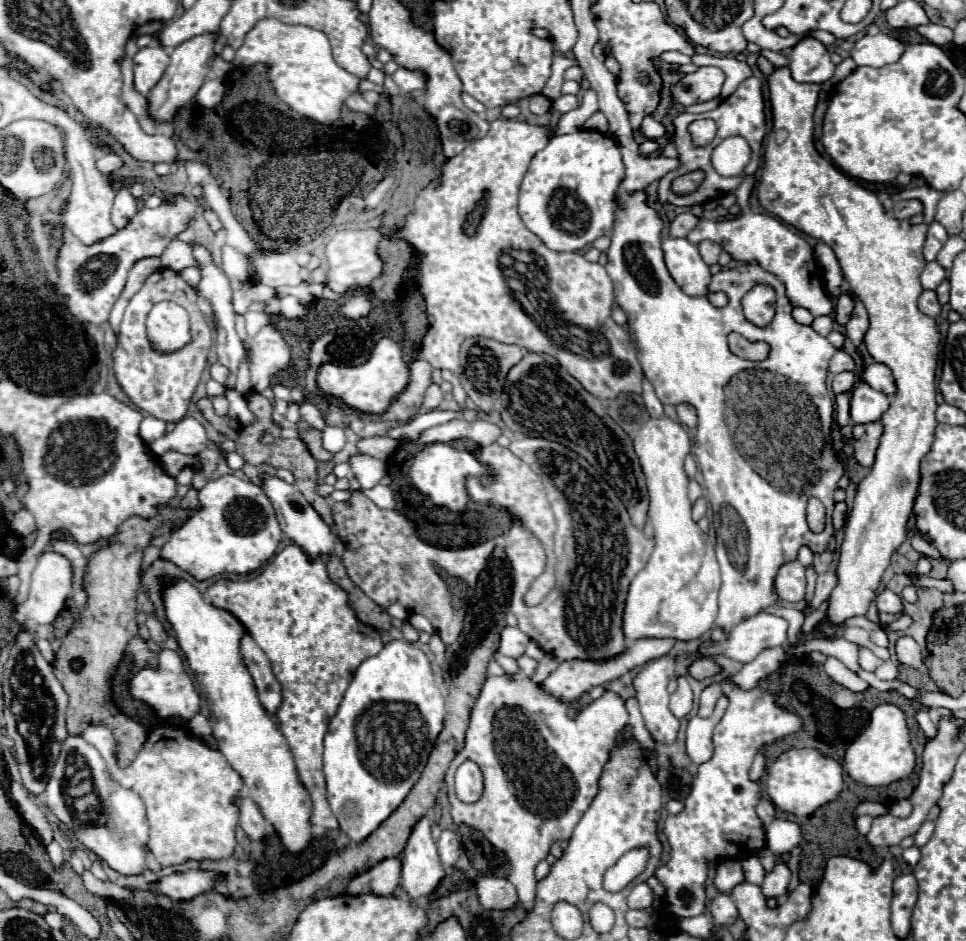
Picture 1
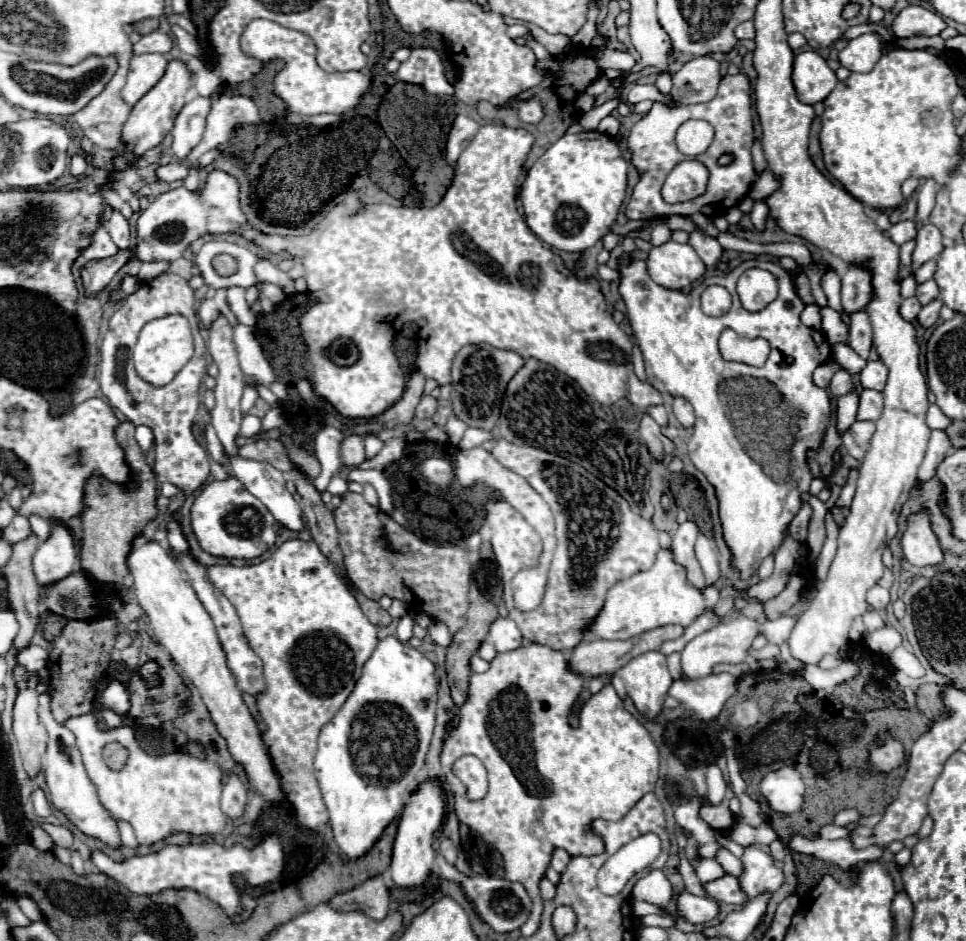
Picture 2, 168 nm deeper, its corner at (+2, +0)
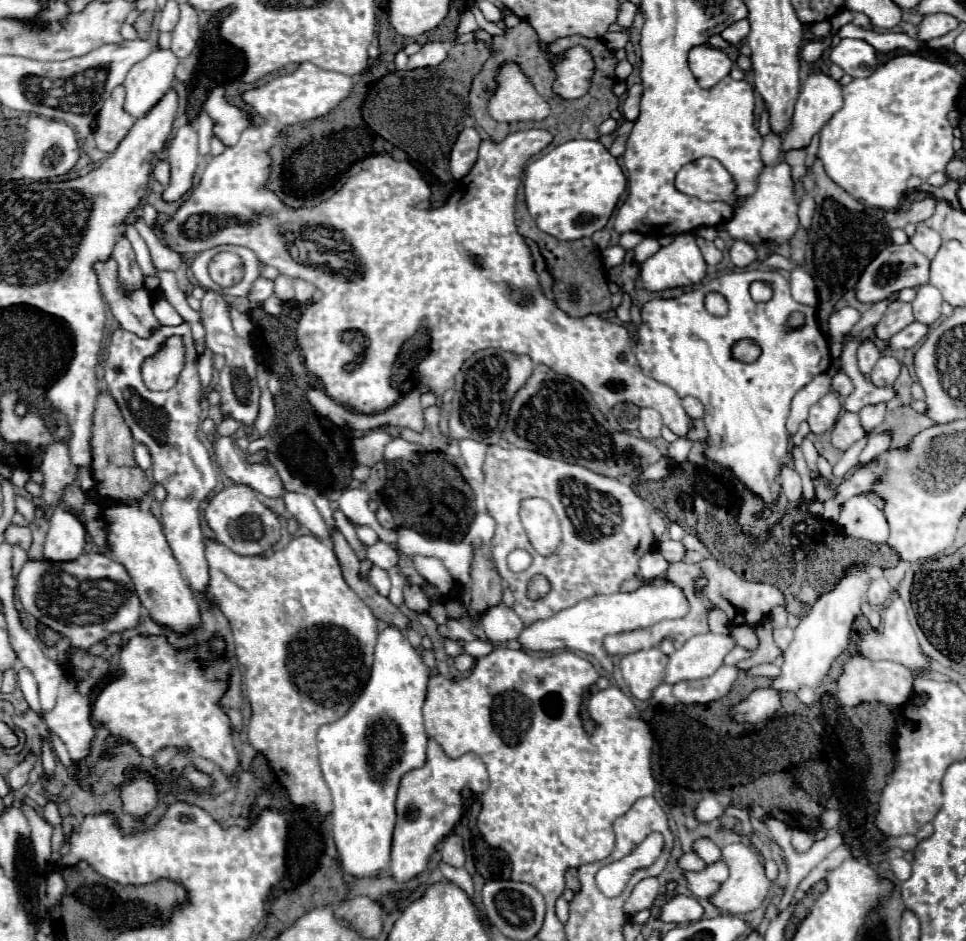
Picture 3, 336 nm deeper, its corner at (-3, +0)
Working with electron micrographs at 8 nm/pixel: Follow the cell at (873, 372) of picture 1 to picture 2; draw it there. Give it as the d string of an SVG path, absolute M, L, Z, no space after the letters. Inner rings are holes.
M868 361L866 367L860 371L860 383L864 389L884 391L886 377L888 377L888 369L882 361Z

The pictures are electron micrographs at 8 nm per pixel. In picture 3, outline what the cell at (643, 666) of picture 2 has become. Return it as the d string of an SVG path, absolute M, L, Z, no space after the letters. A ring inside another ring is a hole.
M659 647L635 651L631 655L623 655L619 667L631 693L637 699L647 701L651 699L651 691L663 683L667 655Z

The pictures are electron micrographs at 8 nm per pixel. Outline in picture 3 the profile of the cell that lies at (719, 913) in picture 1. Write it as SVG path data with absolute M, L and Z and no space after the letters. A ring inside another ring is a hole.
M677 895L661 905L659 921L681 925L681 923L697 921L697 919L701 919L701 915L703 915L703 907L693 897Z

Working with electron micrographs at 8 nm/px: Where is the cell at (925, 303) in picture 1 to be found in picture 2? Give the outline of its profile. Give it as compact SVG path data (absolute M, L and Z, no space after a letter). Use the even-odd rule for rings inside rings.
M908 297L908 299L904 299L904 301L902 301L900 313L902 313L902 317L904 317L904 319L908 319L908 321L916 321L916 317L918 317L920 309L922 309L922 305L918 303L918 297Z

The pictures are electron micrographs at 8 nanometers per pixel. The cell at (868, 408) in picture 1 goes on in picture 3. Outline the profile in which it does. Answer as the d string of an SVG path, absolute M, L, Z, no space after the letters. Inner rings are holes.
M879 403L879 405L867 405L867 407L863 407L859 411L859 417L861 417L861 427L865 431L873 431L885 419L885 405L883 403Z

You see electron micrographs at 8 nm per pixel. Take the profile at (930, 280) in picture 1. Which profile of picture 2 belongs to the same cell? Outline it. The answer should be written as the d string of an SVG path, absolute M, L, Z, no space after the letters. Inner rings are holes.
M934 279L926 281L926 283L920 283L918 289L916 289L916 297L920 299L922 305L926 305L928 301L932 301L934 297L938 297L938 285L934 283Z

